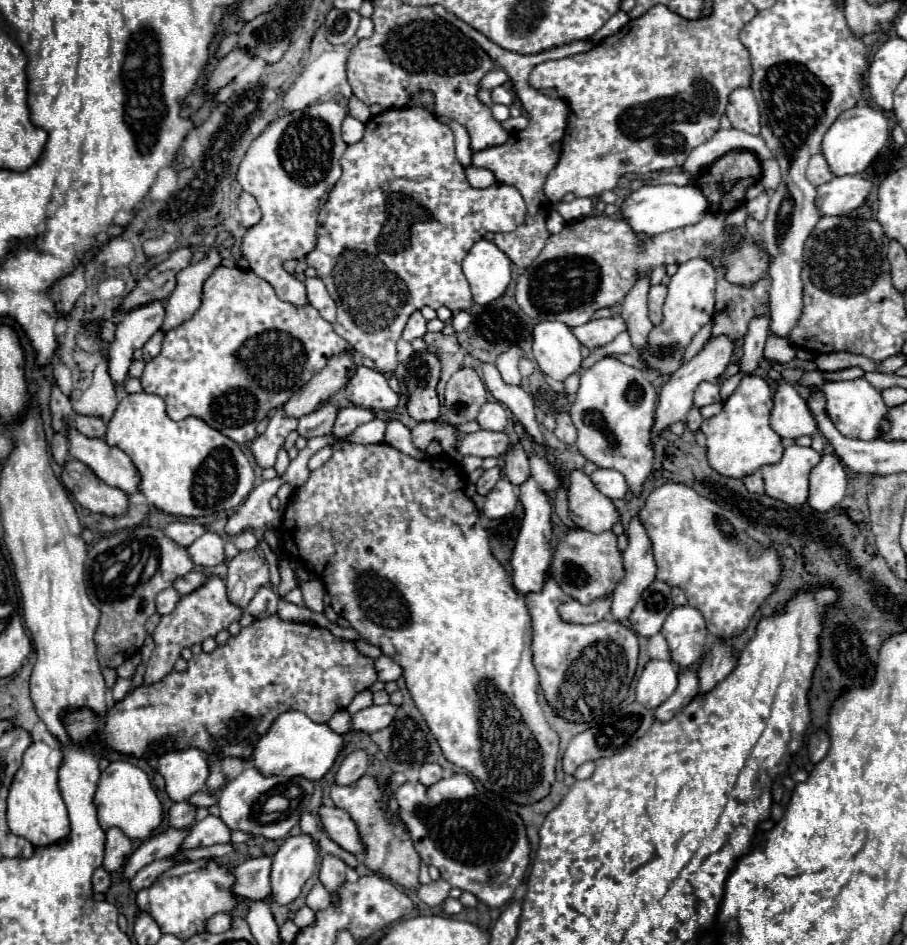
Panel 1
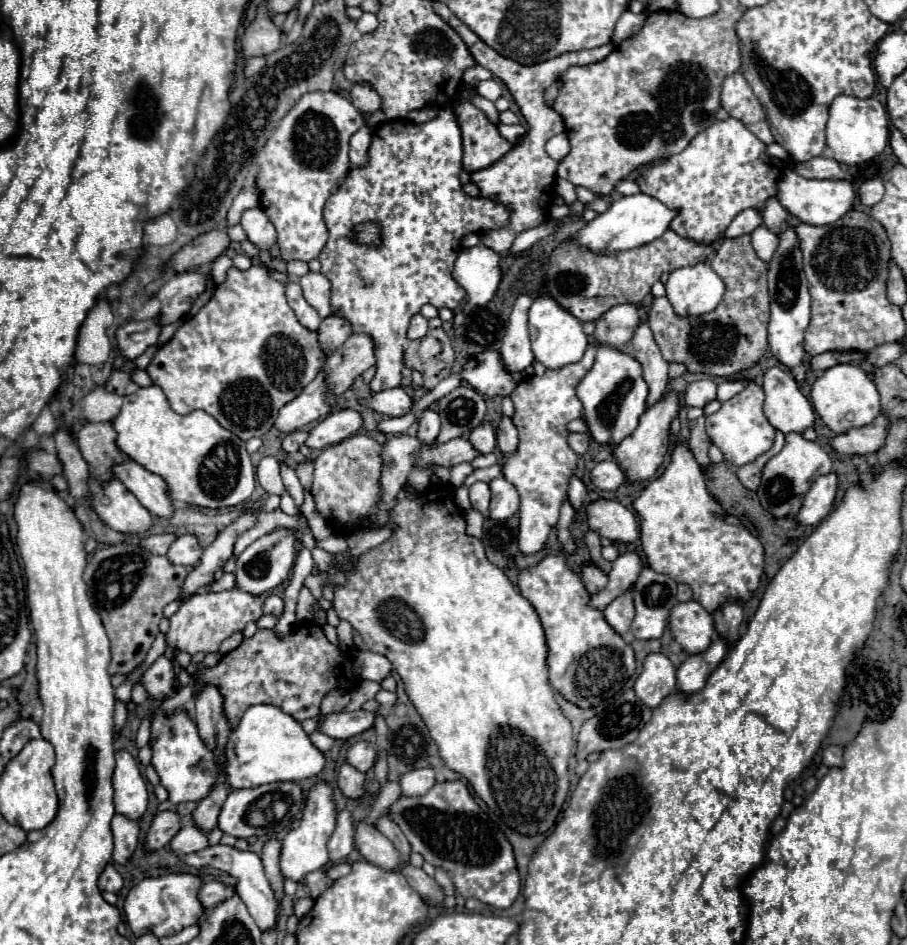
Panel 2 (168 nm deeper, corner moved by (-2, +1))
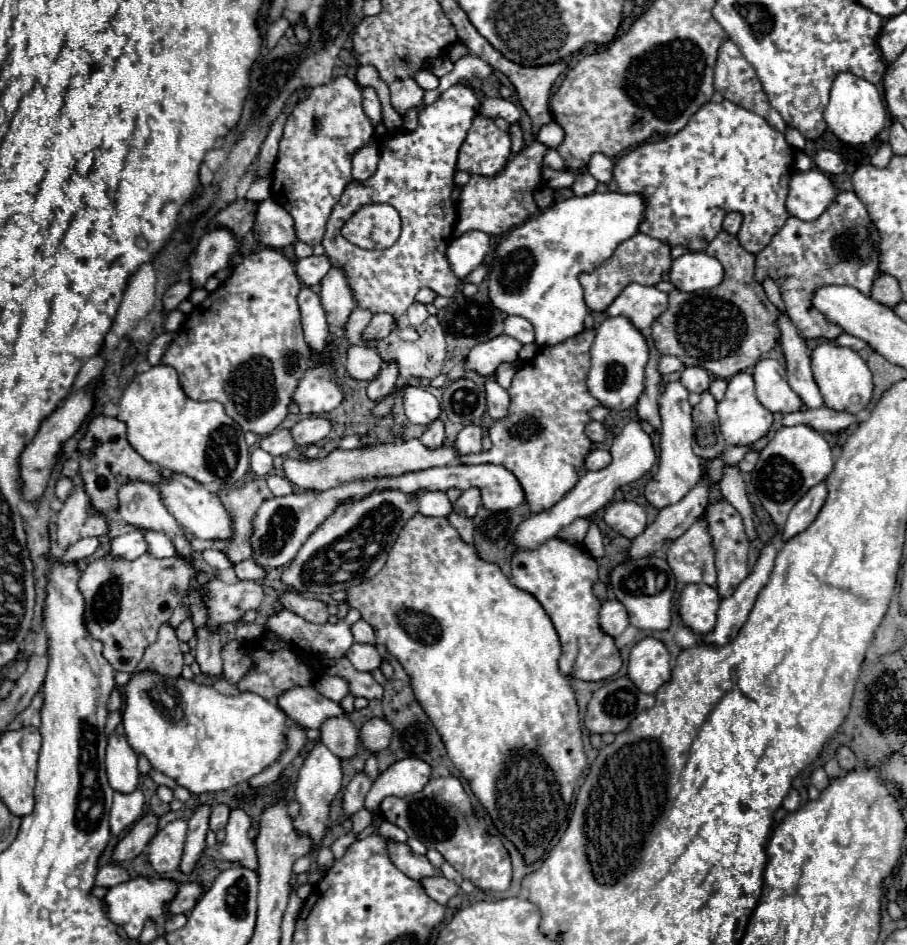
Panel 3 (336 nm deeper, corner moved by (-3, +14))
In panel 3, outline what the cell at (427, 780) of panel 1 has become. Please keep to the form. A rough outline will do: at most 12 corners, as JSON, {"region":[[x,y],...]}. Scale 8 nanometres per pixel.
{"region":[[397,761],[373,783],[365,809],[389,795],[407,797],[431,779],[429,763]]}

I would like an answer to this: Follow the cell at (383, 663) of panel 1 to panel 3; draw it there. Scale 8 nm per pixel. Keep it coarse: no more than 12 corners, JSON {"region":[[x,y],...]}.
{"region":[[353,643],[347,659],[357,671],[373,671],[383,653],[377,645]]}

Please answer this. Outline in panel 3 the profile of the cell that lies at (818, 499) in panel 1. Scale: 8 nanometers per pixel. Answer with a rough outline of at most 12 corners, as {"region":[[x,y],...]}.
{"region":[[827,481],[811,487],[791,509],[783,541],[807,529],[827,499]]}

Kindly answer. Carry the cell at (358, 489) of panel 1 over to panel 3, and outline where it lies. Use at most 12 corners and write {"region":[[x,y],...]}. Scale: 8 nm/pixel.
{"region":[[447,517],[347,603],[527,863],[587,761],[559,637]]}

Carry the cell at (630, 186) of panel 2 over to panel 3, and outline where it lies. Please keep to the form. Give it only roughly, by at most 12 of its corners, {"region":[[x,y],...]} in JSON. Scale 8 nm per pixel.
{"region":[[593,155],[587,171],[601,183],[613,179],[613,161]]}

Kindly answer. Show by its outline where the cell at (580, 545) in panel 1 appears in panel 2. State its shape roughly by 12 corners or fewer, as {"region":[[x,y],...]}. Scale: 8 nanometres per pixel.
{"region":[[588,564],[582,580],[590,594],[604,590],[608,576],[596,566]]}

